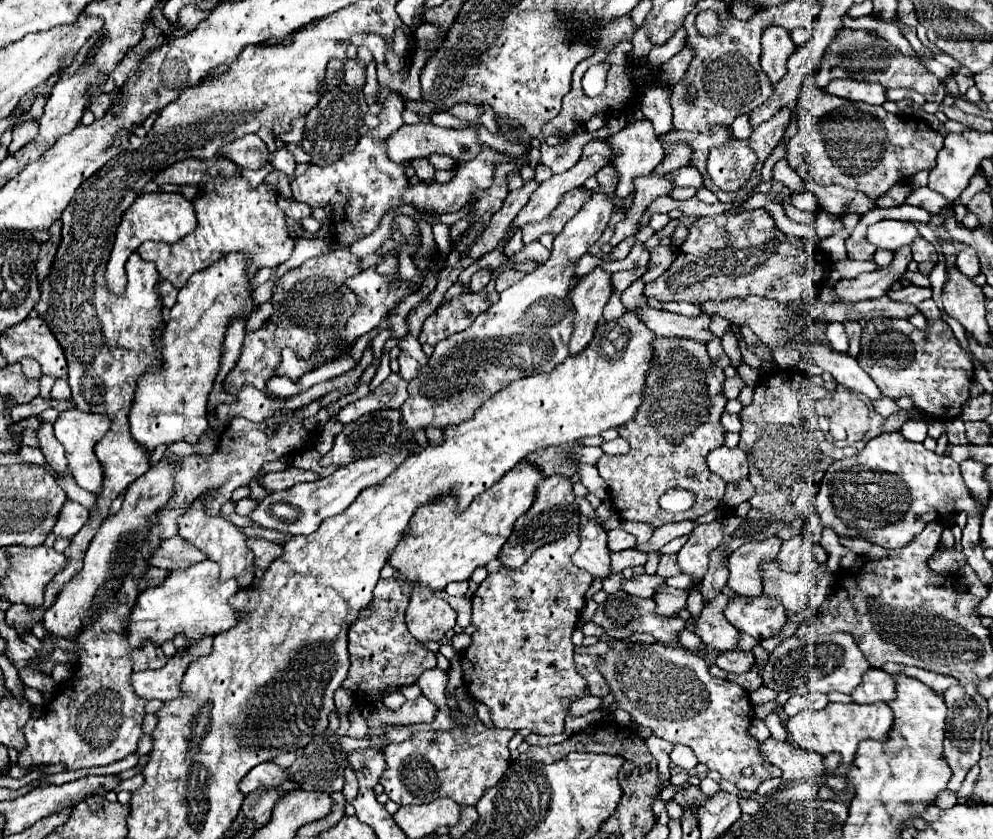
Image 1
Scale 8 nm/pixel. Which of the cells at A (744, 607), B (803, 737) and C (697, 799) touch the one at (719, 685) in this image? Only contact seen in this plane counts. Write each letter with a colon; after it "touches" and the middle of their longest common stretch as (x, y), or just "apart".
A: apart
B: apart
C: apart

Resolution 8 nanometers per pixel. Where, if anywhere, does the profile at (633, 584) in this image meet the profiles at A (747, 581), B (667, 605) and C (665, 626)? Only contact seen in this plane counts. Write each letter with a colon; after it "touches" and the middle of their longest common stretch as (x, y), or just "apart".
A: apart
B: touches (655, 589)
C: touches (635, 595)

